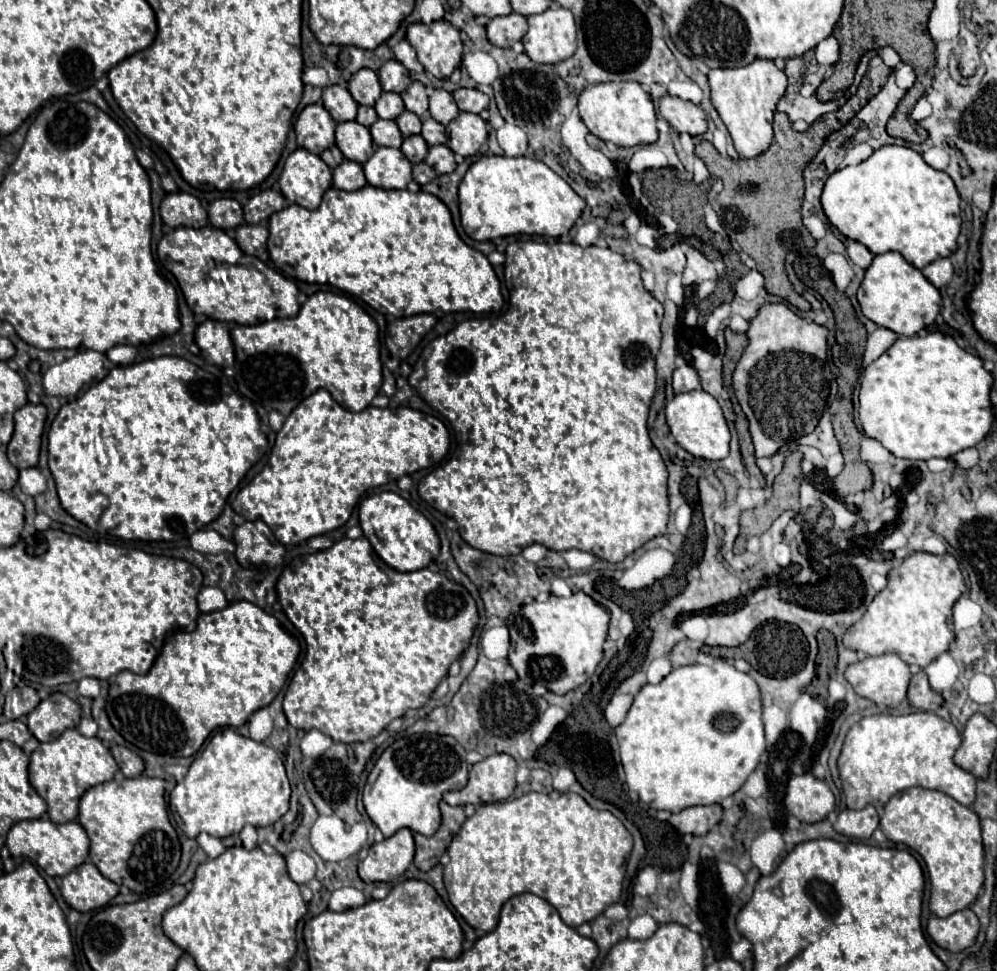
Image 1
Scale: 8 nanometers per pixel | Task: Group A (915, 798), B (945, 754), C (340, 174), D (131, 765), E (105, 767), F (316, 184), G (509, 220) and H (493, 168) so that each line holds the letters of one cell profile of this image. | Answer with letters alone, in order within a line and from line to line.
A
B
C
D
E
F
G H

